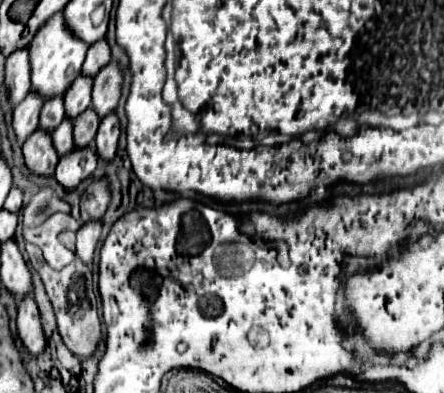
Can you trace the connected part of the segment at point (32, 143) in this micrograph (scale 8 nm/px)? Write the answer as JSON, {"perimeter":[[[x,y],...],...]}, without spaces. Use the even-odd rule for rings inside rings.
{"perimeter":[[[37,129],[37,133],[33,133],[29,141],[25,141],[23,157],[25,157],[27,169],[39,177],[53,177],[55,165],[59,161],[57,151],[53,149],[51,135],[41,133],[41,129]]]}

